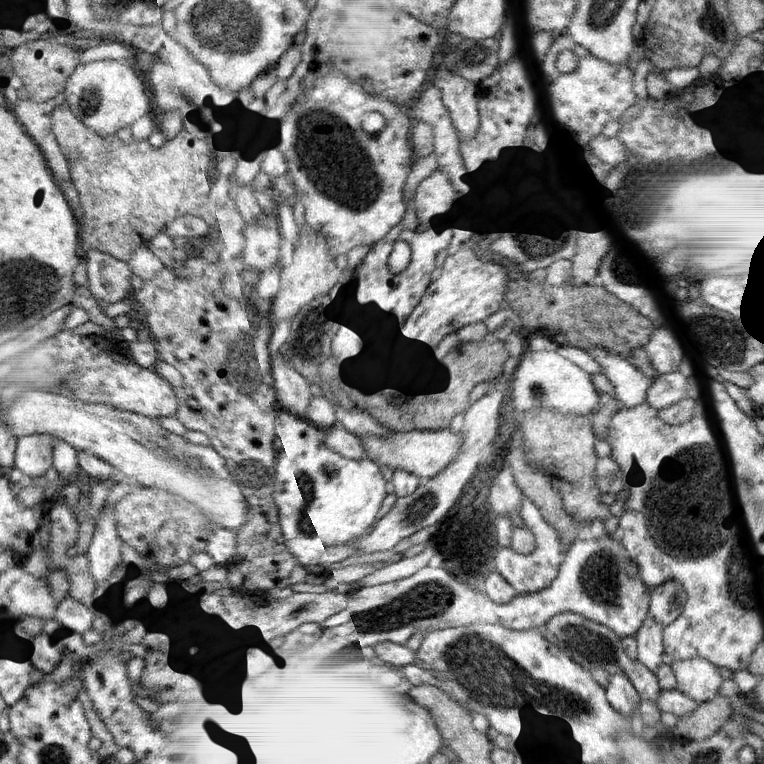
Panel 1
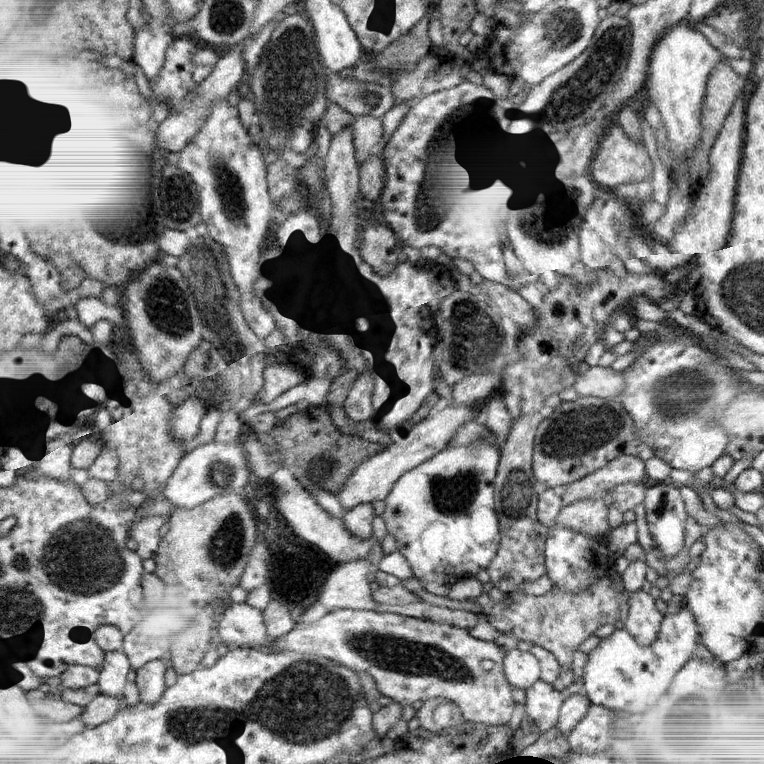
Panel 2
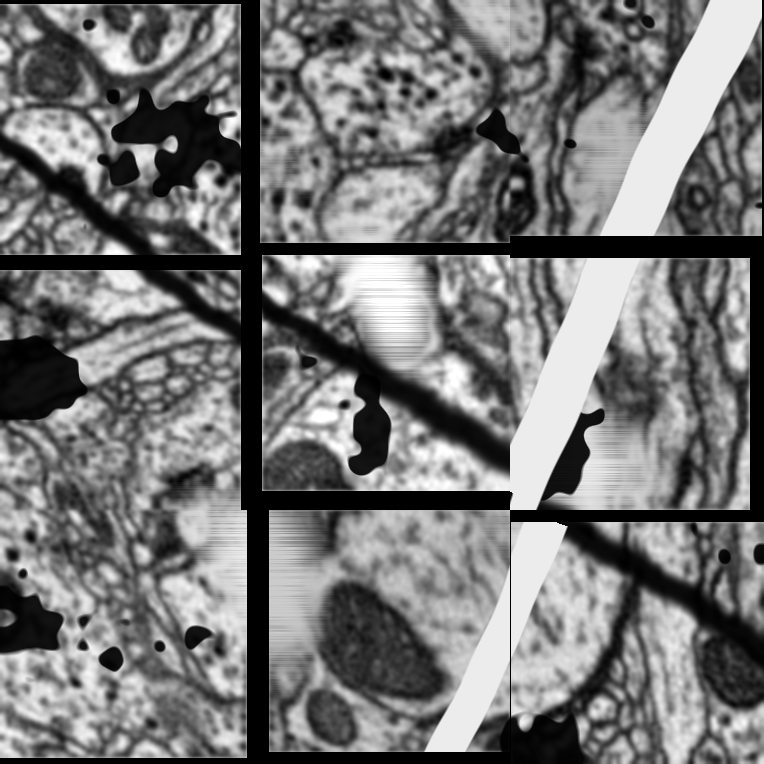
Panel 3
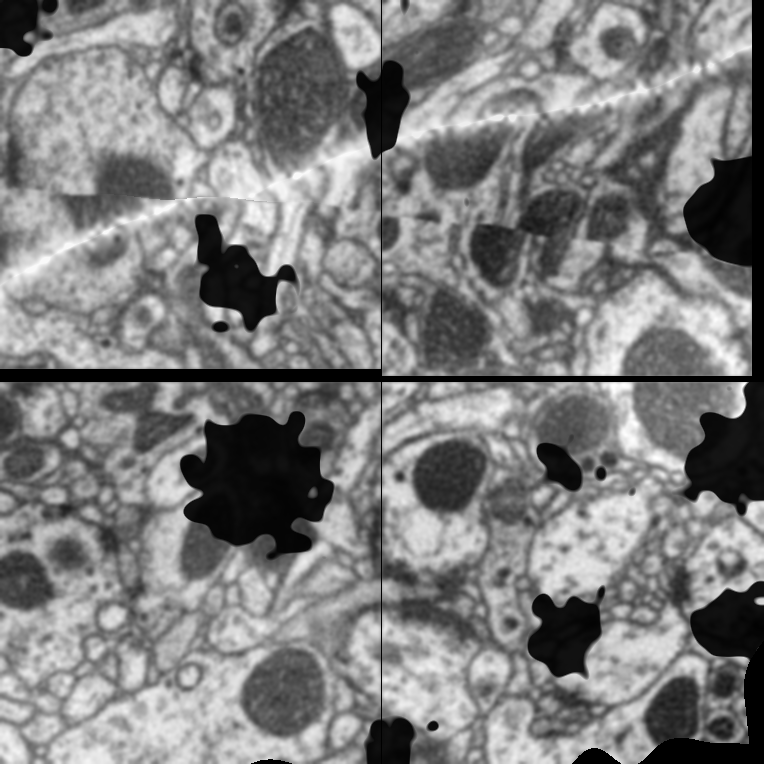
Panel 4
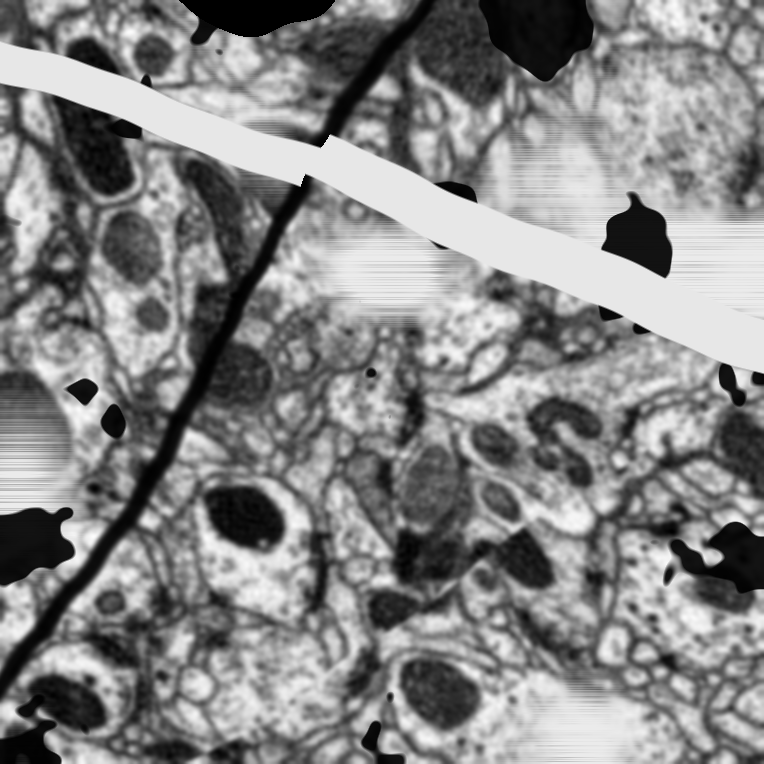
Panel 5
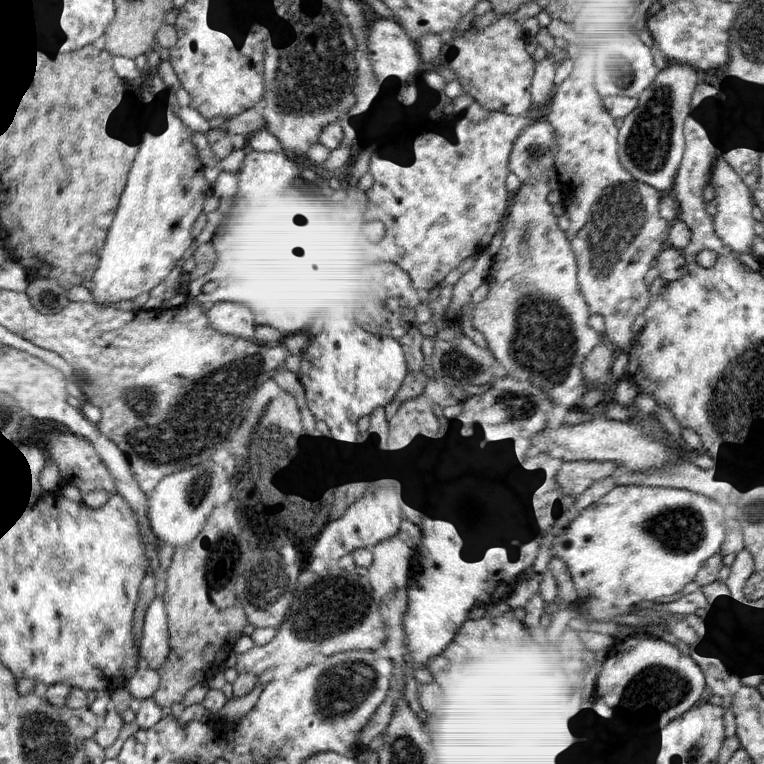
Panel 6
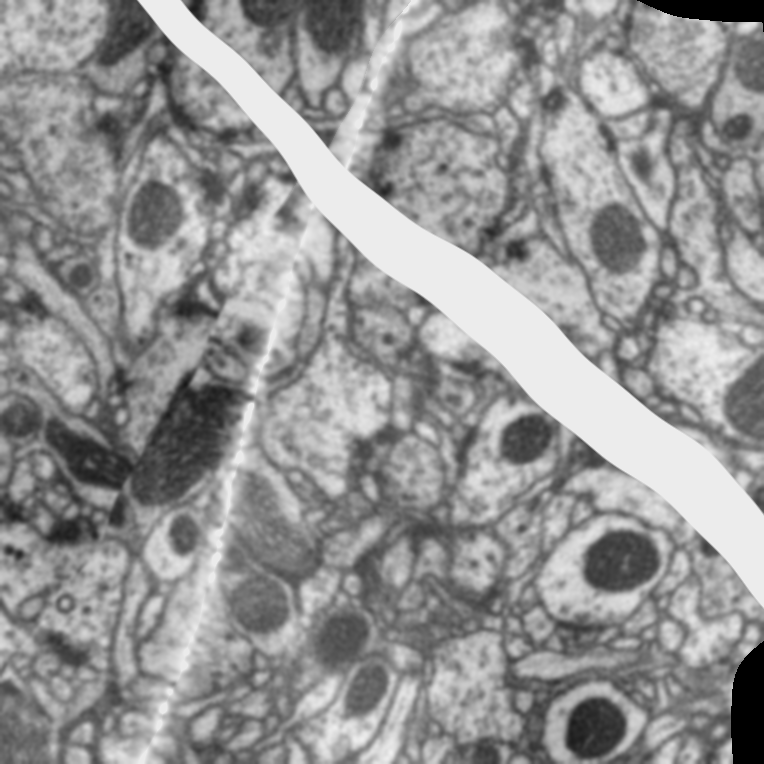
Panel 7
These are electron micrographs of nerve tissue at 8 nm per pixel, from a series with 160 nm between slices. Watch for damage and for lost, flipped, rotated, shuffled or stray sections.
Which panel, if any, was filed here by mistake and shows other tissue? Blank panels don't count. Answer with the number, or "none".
3

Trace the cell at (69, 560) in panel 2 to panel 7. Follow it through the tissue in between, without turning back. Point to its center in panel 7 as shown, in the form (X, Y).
(21, 564)

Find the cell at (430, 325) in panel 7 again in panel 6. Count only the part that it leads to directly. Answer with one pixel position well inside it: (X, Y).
(526, 310)

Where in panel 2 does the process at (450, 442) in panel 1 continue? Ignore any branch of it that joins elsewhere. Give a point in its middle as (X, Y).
(371, 481)

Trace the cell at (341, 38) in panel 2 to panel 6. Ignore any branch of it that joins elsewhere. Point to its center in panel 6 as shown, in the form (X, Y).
(394, 53)

